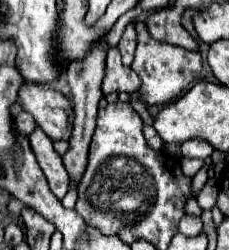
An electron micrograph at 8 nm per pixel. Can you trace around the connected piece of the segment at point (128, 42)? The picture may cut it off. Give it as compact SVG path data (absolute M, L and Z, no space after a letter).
M128 24L120 42L118 42L118 50L122 52L122 62L126 66L132 64L132 58L134 58L134 50L136 50L136 32L134 32L134 26Z

